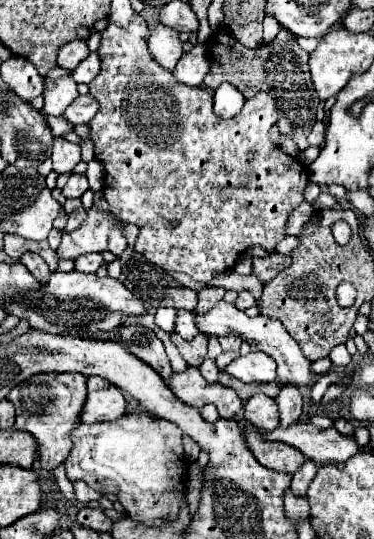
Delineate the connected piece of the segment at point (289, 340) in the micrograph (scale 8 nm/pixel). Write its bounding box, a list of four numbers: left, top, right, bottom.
[197,301,317,387]

